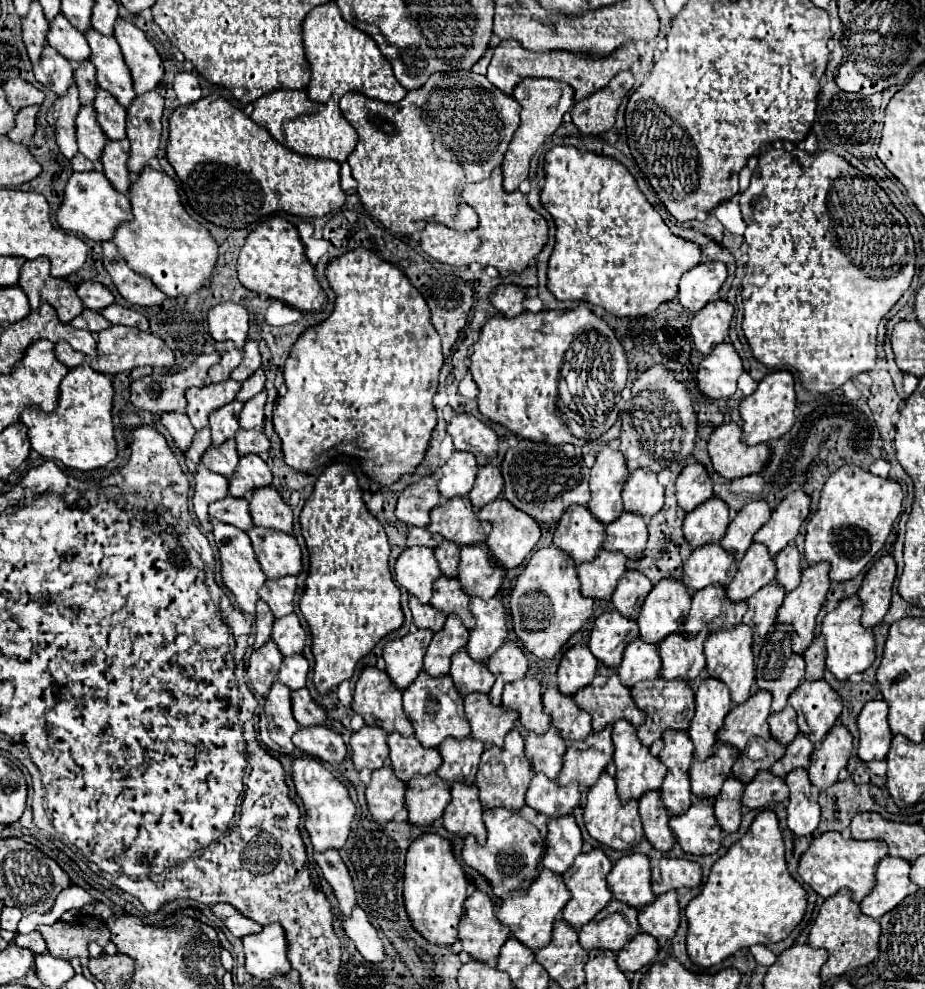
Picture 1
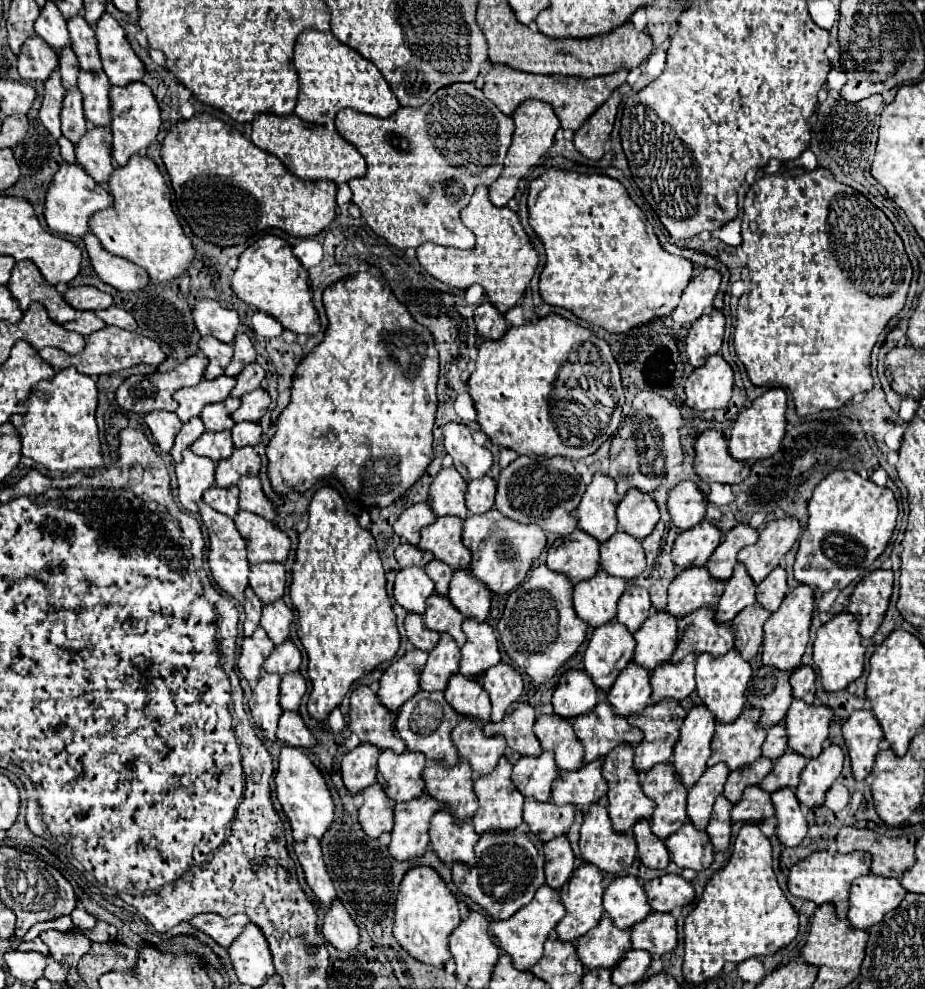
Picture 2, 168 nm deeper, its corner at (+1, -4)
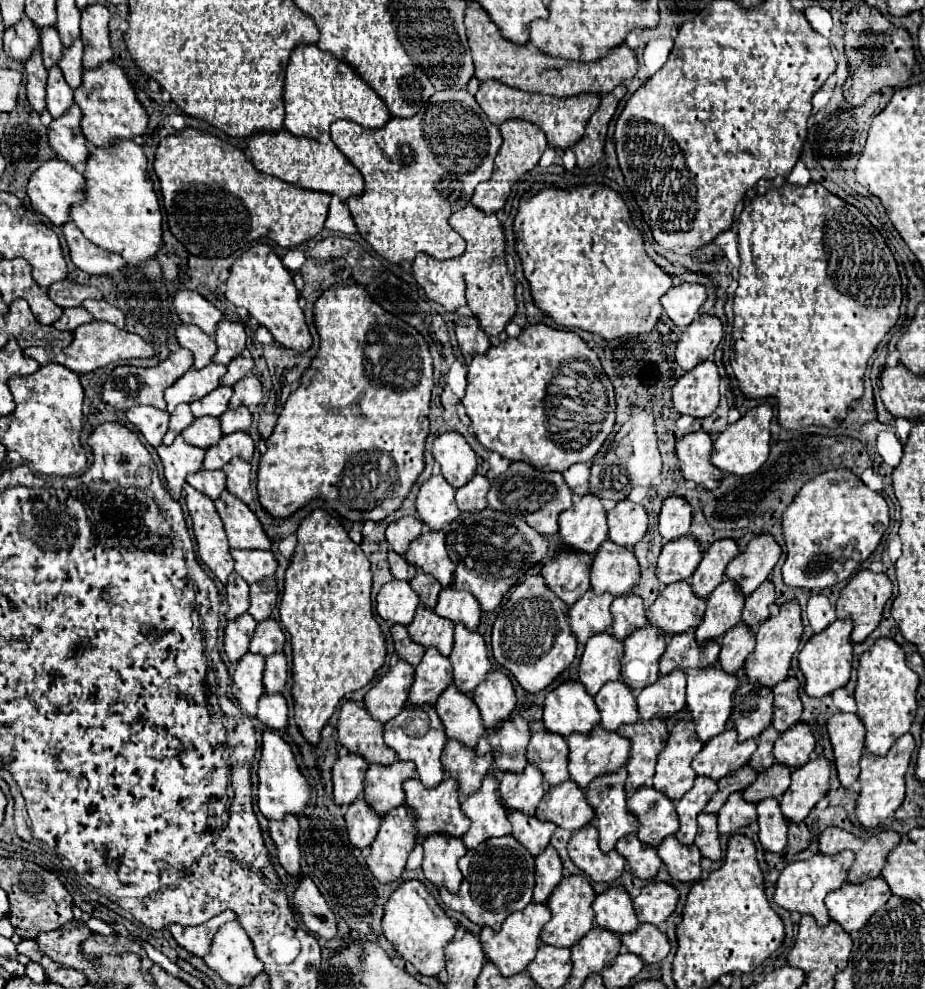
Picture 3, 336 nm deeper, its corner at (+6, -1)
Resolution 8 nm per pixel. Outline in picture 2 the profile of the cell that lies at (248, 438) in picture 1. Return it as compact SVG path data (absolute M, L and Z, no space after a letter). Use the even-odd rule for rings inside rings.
M236 423L234 429L232 429L232 441L234 441L234 447L240 449L240 447L254 447L260 443L260 435L262 435L262 429L258 423Z

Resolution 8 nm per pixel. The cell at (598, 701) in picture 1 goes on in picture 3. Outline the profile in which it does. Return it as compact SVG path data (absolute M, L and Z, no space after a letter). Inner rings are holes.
M601 726L593 734L571 734L569 744L569 780L579 788L599 776L613 774L625 766L629 756L629 740L619 734L605 734Z

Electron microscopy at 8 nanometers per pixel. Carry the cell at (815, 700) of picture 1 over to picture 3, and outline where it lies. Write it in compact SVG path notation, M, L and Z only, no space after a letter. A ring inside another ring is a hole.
M799 722L793 730L787 730L785 734L781 734L777 738L773 756L775 756L775 762L795 770L809 762L813 748L815 748L815 738L813 738L809 726Z

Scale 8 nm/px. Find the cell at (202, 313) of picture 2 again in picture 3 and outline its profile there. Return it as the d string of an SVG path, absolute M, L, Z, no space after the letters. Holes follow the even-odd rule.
M177 290L173 294L173 306L185 324L195 324L209 336L223 318L223 314L195 290Z

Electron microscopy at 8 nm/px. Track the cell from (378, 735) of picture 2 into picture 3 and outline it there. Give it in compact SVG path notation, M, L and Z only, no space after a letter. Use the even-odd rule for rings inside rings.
M345 702L339 712L337 740L351 754L365 758L367 762L389 766L397 760L397 754L383 742L383 726L373 720L357 702Z

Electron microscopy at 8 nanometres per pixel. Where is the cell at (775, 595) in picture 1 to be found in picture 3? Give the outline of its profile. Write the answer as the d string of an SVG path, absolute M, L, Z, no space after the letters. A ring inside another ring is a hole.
M737 624L721 638L721 652L719 652L719 666L727 674L737 674L743 668L747 656L753 652L753 628L745 624Z

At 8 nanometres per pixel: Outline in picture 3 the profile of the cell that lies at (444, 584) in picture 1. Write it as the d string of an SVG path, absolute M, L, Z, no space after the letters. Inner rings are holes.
M417 606L415 618L409 624L409 638L423 648L437 648L443 656L451 654L453 648L453 622L439 618L433 610Z

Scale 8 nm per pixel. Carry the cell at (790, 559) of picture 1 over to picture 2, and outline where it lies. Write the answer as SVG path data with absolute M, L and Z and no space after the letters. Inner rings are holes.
M784 567L772 569L772 573L758 585L756 601L768 611L776 611L788 593L788 571Z

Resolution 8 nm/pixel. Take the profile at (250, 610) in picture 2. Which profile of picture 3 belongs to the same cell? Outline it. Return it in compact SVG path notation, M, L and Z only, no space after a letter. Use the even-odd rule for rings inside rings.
M233 572L229 574L225 590L227 590L227 606L229 606L225 612L227 620L245 614L249 608L249 584L237 572Z

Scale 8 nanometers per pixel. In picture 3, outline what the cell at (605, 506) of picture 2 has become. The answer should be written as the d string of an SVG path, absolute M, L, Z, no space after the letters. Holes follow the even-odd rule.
M585 494L571 510L559 514L559 540L569 550L595 554L607 540L607 514L601 500Z

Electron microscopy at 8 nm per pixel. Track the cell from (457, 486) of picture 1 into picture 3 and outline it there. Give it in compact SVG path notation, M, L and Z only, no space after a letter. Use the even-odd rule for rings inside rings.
M431 476L417 494L417 514L423 524L429 526L429 530L441 530L445 524L451 524L457 516L457 504L455 504L455 488L445 482L445 478Z

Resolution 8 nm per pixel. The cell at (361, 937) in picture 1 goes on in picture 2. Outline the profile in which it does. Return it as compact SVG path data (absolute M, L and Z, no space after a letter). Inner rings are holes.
M334 901L334 905L328 909L322 925L322 935L328 943L332 943L338 951L352 953L356 951L360 943L360 931L342 901Z

